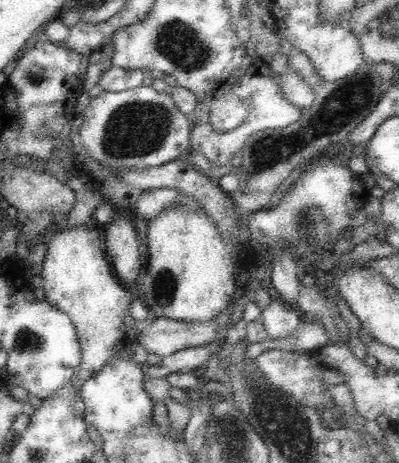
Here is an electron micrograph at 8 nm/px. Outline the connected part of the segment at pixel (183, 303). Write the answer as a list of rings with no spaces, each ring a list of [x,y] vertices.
[[[171,206],[150,220],[147,229],[149,265],[143,279],[145,305],[149,313],[159,318],[180,322],[209,322],[224,309],[232,307],[235,285],[235,253],[222,238],[215,223],[201,210],[185,206]]]

